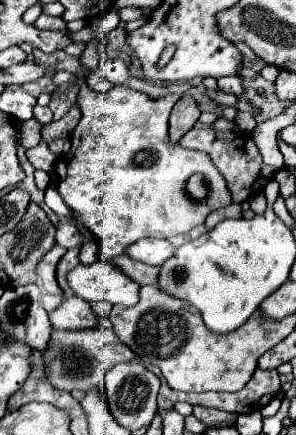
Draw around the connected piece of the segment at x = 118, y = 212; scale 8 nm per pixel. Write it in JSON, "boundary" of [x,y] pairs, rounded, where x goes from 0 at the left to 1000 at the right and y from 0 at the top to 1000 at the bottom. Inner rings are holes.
{"boundary":[[[186,163],[172,177],[193,198],[236,186],[270,198],[260,239],[274,248],[274,276],[247,299],[233,349],[199,363],[206,377],[186,377],[206,455],[253,487],[260,506],[321,538],[334,598],[375,598],[476,657],[524,653],[544,611],[463,602],[422,575],[476,547],[632,538],[686,515],[720,483],[774,474],[780,446],[760,409],[693,349],[632,345],[571,326],[564,267],[611,216],[503,225],[490,211],[422,193],[395,193],[368,211],[324,214],[243,168]],[[652,400],[686,405],[686,428],[699,432],[686,460],[659,460],[632,441],[632,414]]]}

